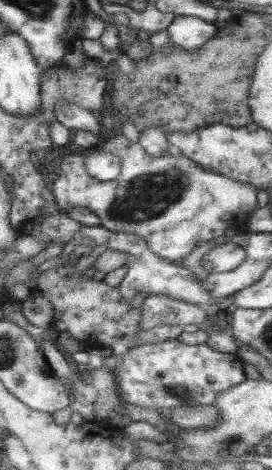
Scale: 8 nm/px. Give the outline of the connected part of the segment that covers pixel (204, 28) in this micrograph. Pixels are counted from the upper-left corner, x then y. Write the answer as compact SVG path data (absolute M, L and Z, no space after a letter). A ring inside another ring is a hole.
M177 16L166 26L169 41L181 51L197 51L203 43L216 36L213 23L193 16Z

